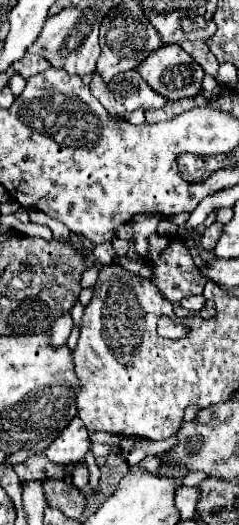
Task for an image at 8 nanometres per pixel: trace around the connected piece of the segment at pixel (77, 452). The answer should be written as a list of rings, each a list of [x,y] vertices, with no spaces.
[[[77,416],[71,420],[71,424],[57,436],[57,440],[47,448],[47,458],[59,464],[81,464],[85,460],[85,454],[89,452],[89,434]]]

